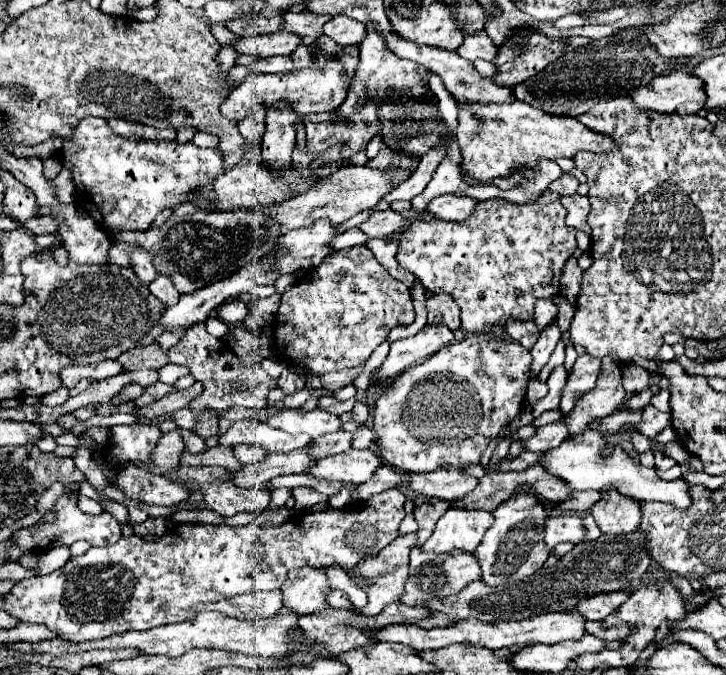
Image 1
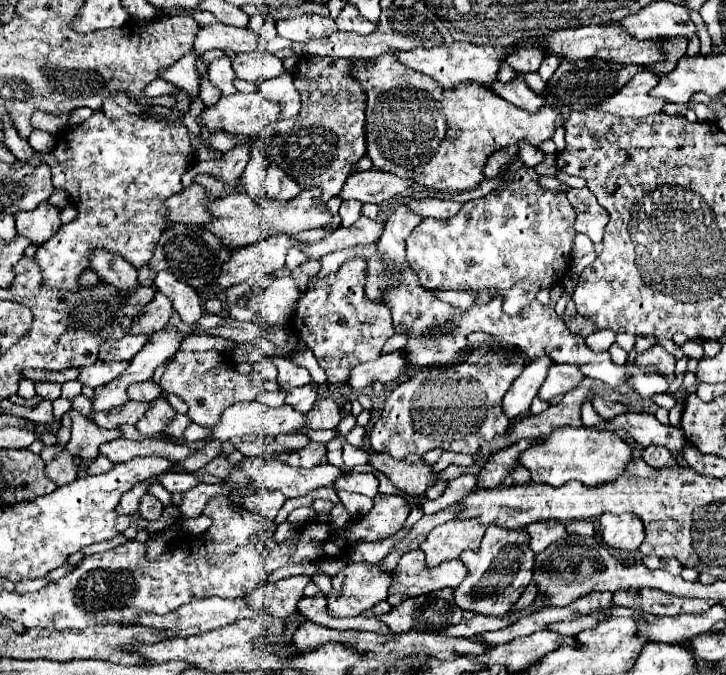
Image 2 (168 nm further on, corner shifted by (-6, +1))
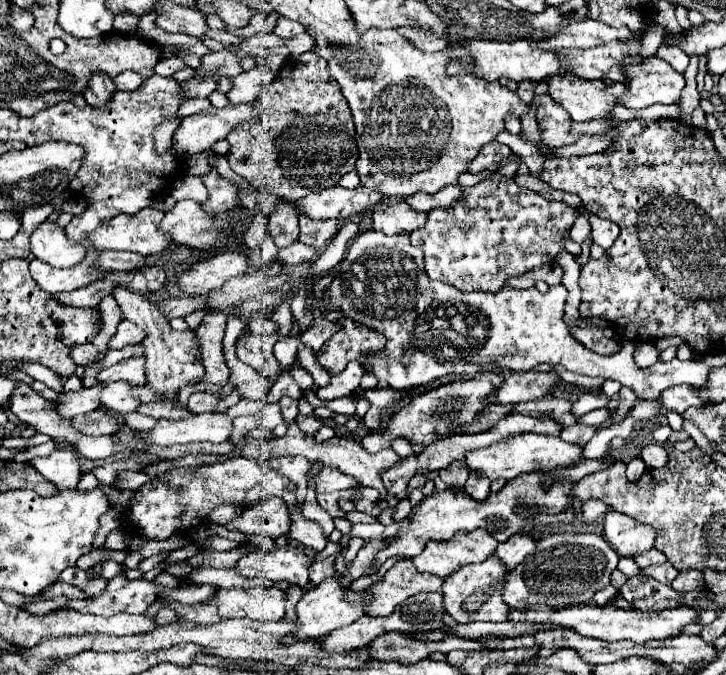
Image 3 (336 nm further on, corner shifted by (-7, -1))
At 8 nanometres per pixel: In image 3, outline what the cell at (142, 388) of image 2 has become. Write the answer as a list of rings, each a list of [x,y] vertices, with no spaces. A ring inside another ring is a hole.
[[[112,382],[112,384],[106,384],[102,394],[100,394],[100,400],[106,408],[110,410],[116,410],[120,414],[130,414],[134,412],[142,402],[138,398],[134,398],[130,394],[134,386],[130,386],[128,382]]]

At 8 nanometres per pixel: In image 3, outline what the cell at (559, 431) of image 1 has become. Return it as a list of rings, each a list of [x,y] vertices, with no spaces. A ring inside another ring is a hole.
[[[470,472],[470,478],[468,478],[464,490],[466,490],[468,494],[472,494],[472,498],[484,500],[486,494],[488,494],[488,490],[490,490],[490,480],[484,478],[484,476],[480,476],[478,472]]]

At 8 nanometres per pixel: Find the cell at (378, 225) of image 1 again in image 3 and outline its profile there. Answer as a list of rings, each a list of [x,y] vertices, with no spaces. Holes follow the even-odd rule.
[[[292,242],[288,248],[282,248],[278,252],[278,258],[284,264],[310,264],[320,256],[320,250],[302,242]]]

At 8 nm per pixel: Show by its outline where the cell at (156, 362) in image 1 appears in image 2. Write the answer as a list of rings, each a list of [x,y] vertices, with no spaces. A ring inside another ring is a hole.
[[[123,336],[119,340],[107,340],[107,344],[103,344],[99,348],[97,358],[99,360],[131,360],[145,344],[145,336]]]

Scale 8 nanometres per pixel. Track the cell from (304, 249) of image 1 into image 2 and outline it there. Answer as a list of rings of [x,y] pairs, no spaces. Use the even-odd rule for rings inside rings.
[[[279,234],[259,240],[247,248],[239,248],[231,254],[229,262],[223,264],[223,272],[217,280],[221,288],[241,284],[253,276],[253,272],[273,274],[285,268],[287,250],[293,246],[293,238]]]

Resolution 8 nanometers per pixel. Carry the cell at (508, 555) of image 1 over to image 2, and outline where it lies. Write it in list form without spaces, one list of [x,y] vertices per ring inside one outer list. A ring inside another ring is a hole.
[[[489,526],[481,540],[479,552],[467,550],[459,556],[459,560],[467,568],[467,576],[463,578],[463,584],[453,588],[455,604],[459,604],[461,610],[469,610],[475,614],[505,616],[521,598],[533,578],[535,554],[527,546],[529,538],[523,530],[501,530],[497,526]]]

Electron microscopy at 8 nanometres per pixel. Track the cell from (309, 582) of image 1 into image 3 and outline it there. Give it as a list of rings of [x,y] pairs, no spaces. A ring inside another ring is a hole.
[[[222,588],[210,602],[216,602],[222,618],[252,618],[278,622],[284,618],[286,590],[272,588]]]

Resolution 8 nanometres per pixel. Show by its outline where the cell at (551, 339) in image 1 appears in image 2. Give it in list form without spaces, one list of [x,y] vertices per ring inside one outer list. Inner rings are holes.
[[[547,356],[533,360],[519,374],[515,384],[511,384],[511,388],[507,390],[507,396],[503,396],[503,414],[507,416],[507,420],[513,420],[529,410],[529,404],[537,396],[537,390],[541,388],[547,376],[547,368],[551,364],[553,362]]]

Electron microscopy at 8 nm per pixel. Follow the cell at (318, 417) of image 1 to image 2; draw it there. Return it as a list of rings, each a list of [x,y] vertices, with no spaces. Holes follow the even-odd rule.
[[[261,402],[233,404],[223,412],[219,424],[211,428],[211,436],[225,442],[245,434],[291,434],[295,428],[303,430],[305,414],[295,412],[291,406],[269,408]]]

